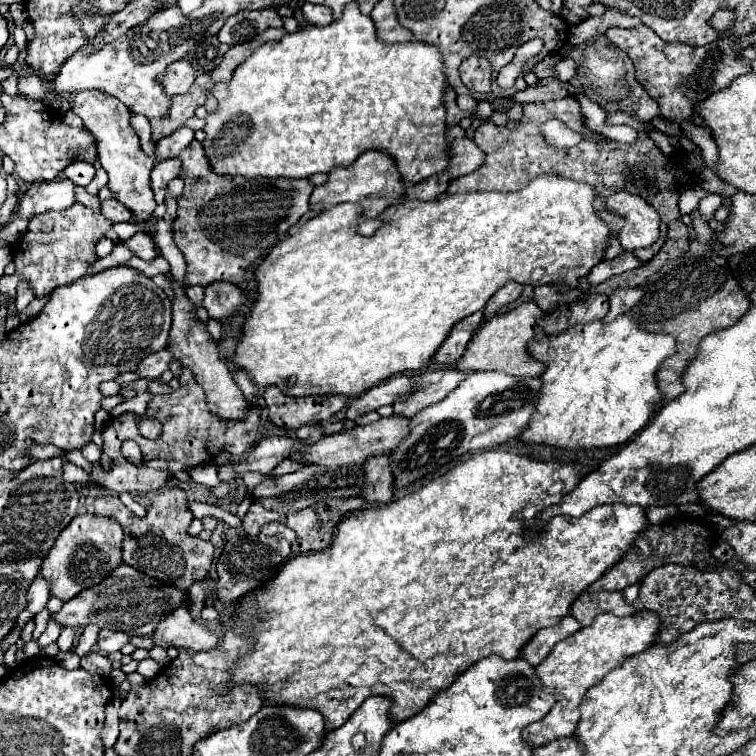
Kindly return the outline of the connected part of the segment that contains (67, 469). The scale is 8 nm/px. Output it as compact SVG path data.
M66 462L63 466L63 480L70 483L82 483L95 485L93 479L80 467L71 462Z

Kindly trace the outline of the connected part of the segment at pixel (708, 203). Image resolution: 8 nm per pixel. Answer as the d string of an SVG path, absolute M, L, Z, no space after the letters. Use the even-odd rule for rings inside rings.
M709 194L700 201L698 210L705 220L710 221L713 218L715 211L721 205L722 201L719 195Z

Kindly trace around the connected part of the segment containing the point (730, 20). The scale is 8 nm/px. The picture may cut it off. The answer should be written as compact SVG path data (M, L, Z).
M720 8L714 12L714 16L708 20L708 24L716 30L716 32L726 32L730 30L730 26L734 24L734 12L732 8Z

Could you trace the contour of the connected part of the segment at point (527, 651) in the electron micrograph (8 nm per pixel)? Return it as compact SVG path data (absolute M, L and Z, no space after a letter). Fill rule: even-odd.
M564 616L564 618L560 620L560 624L538 630L536 636L532 636L532 638L528 640L528 644L520 650L520 658L528 660L532 666L538 666L538 664L550 654L550 650L552 650L558 642L566 640L568 636L572 636L578 628L580 628L580 624L578 624L572 616Z

